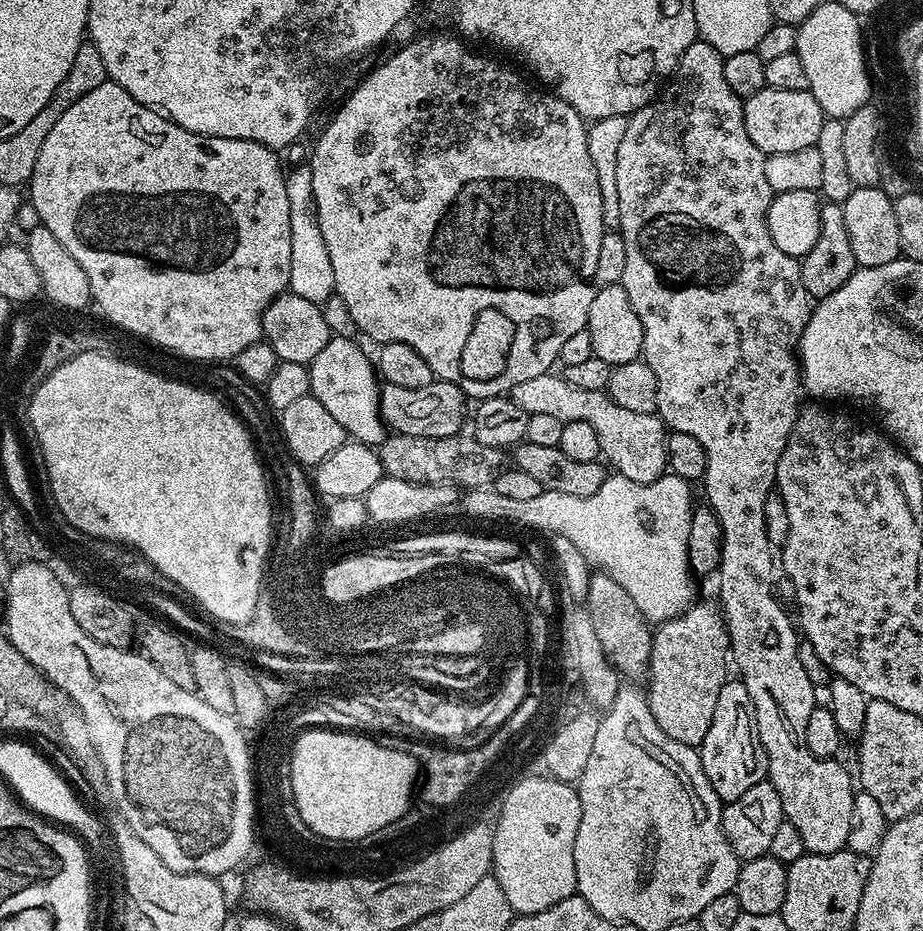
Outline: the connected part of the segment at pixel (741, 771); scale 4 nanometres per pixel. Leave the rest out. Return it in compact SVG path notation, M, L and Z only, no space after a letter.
M729 678L718 694L718 703L714 706L714 718L710 718L710 730L698 746L702 770L714 786L721 802L742 798L750 786L758 786L768 775L768 755L758 738L758 726L754 714L754 702L750 702L750 693L743 680Z

